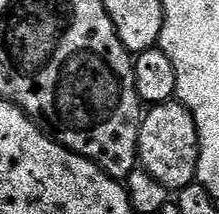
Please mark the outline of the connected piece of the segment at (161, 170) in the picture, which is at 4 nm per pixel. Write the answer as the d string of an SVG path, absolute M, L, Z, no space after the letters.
M177 99L145 109L138 139L138 163L164 187L176 194L198 179L198 127L194 113Z

